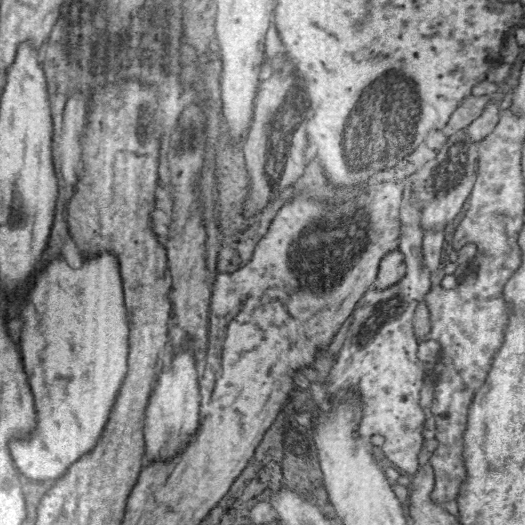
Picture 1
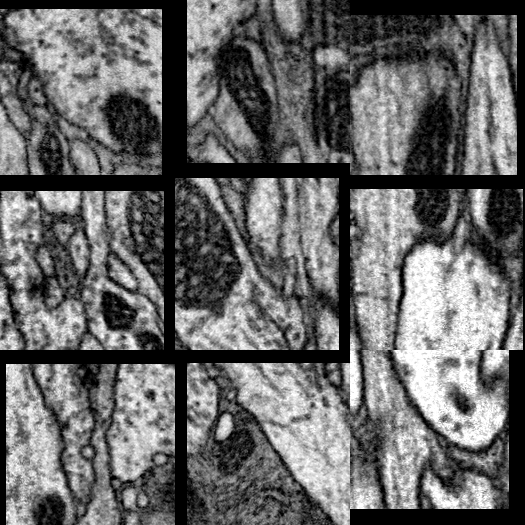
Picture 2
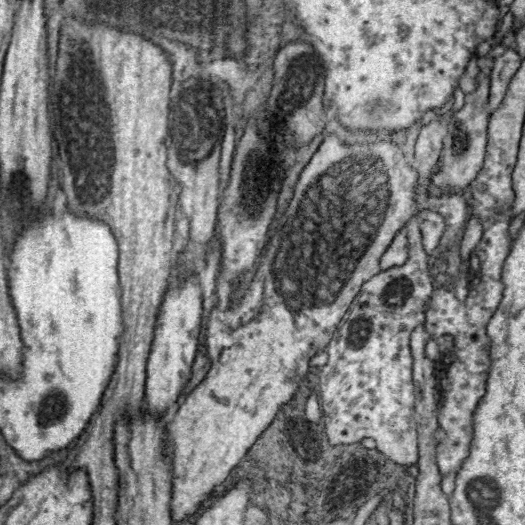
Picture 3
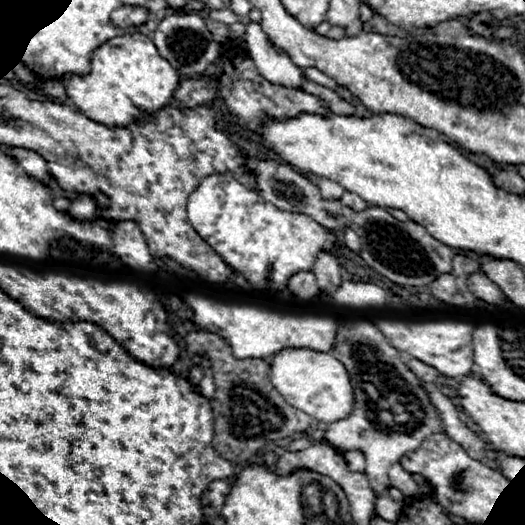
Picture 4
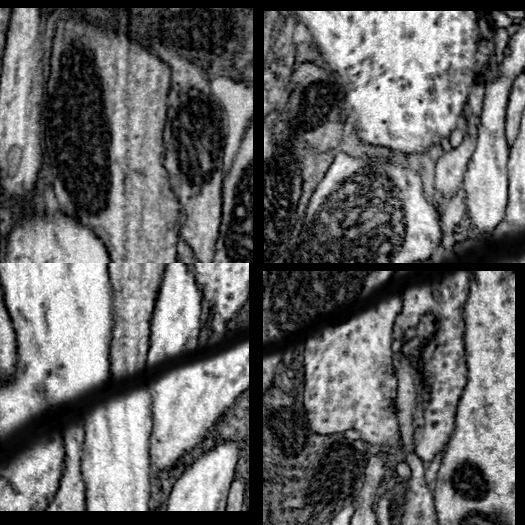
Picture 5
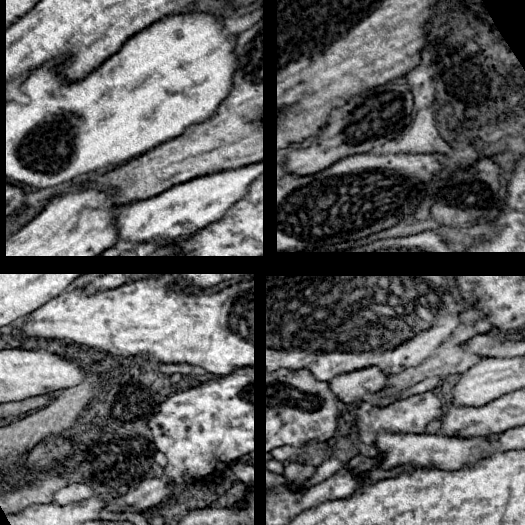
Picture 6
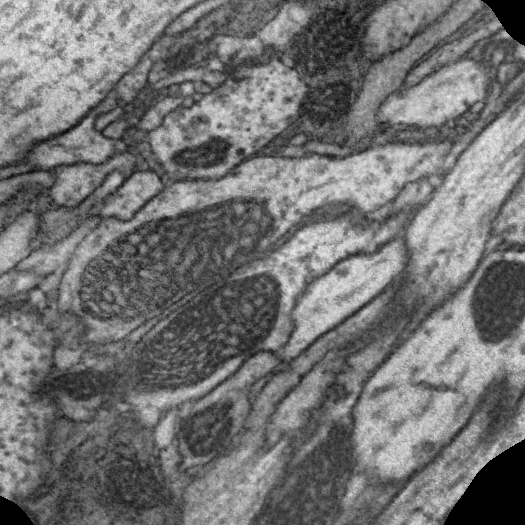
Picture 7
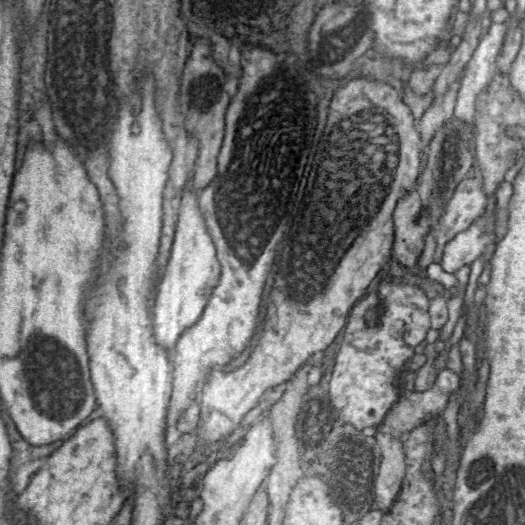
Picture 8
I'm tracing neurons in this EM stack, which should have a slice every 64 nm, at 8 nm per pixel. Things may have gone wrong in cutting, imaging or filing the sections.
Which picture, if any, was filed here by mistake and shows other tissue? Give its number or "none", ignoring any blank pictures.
4

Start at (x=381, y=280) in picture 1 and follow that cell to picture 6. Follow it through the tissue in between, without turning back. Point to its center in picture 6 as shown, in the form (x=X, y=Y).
(x=351, y=388)

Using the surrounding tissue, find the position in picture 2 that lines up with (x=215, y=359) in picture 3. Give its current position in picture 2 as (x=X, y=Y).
(x=321, y=371)

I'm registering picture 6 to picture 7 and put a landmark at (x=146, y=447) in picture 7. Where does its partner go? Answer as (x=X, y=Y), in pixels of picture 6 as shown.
(x=448, y=117)

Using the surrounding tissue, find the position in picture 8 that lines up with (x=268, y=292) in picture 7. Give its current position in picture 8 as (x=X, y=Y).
(x=240, y=243)

